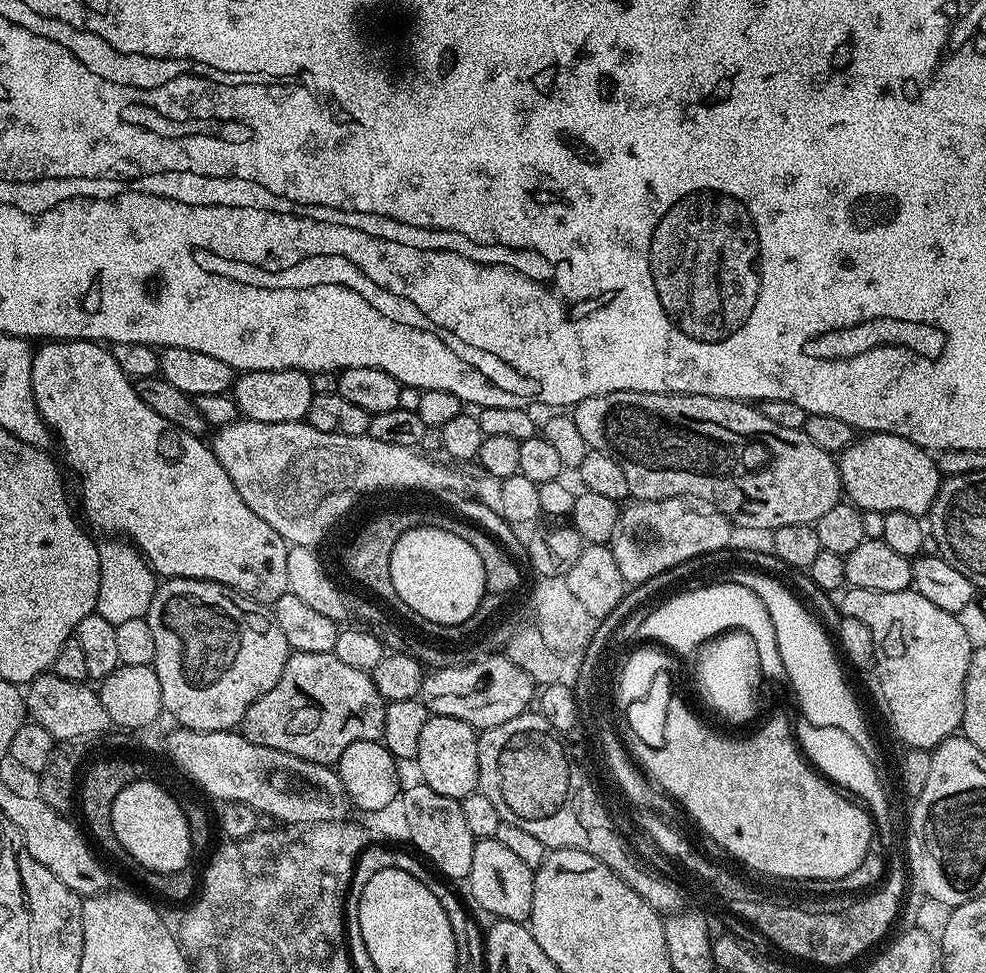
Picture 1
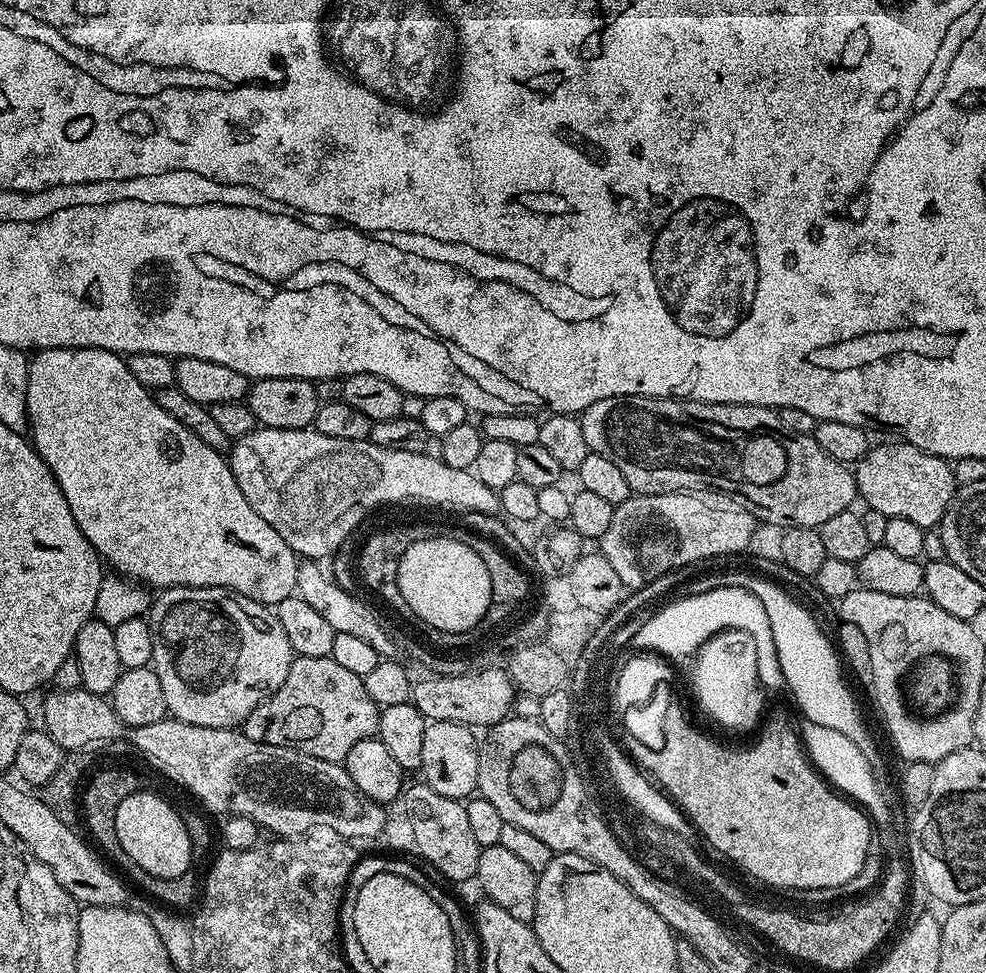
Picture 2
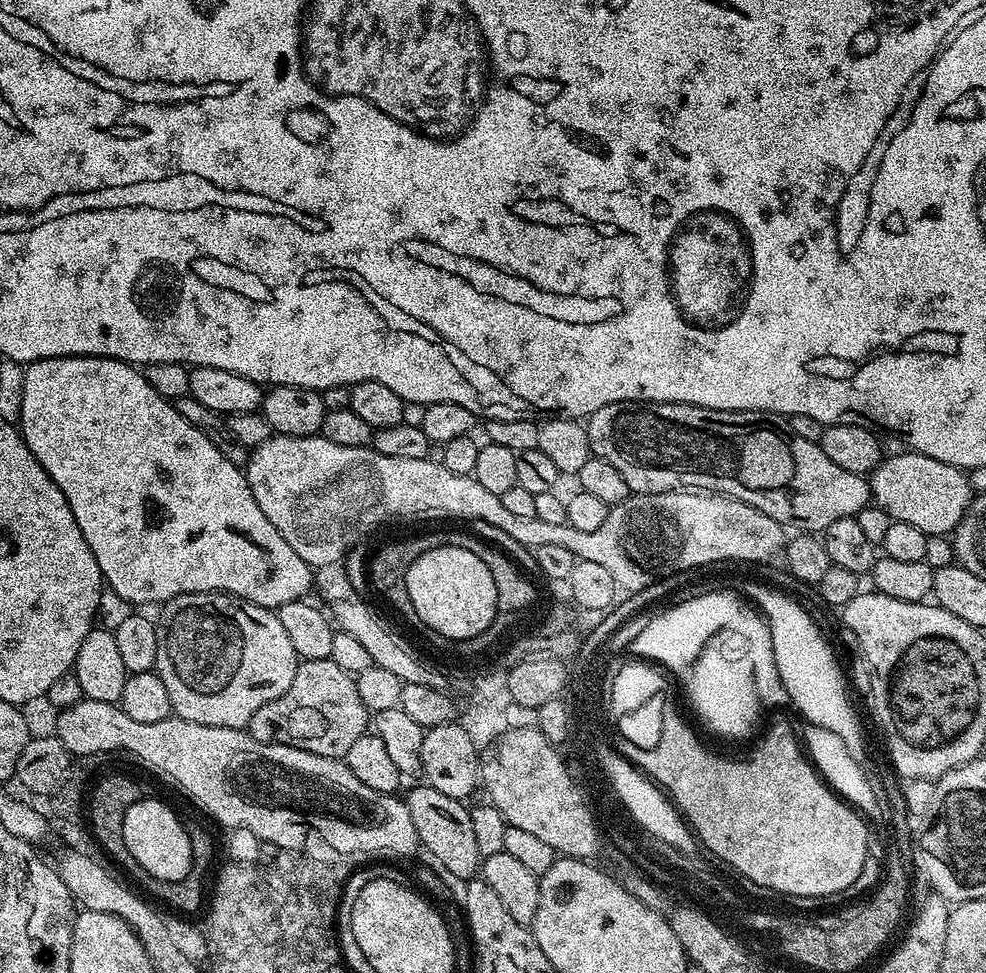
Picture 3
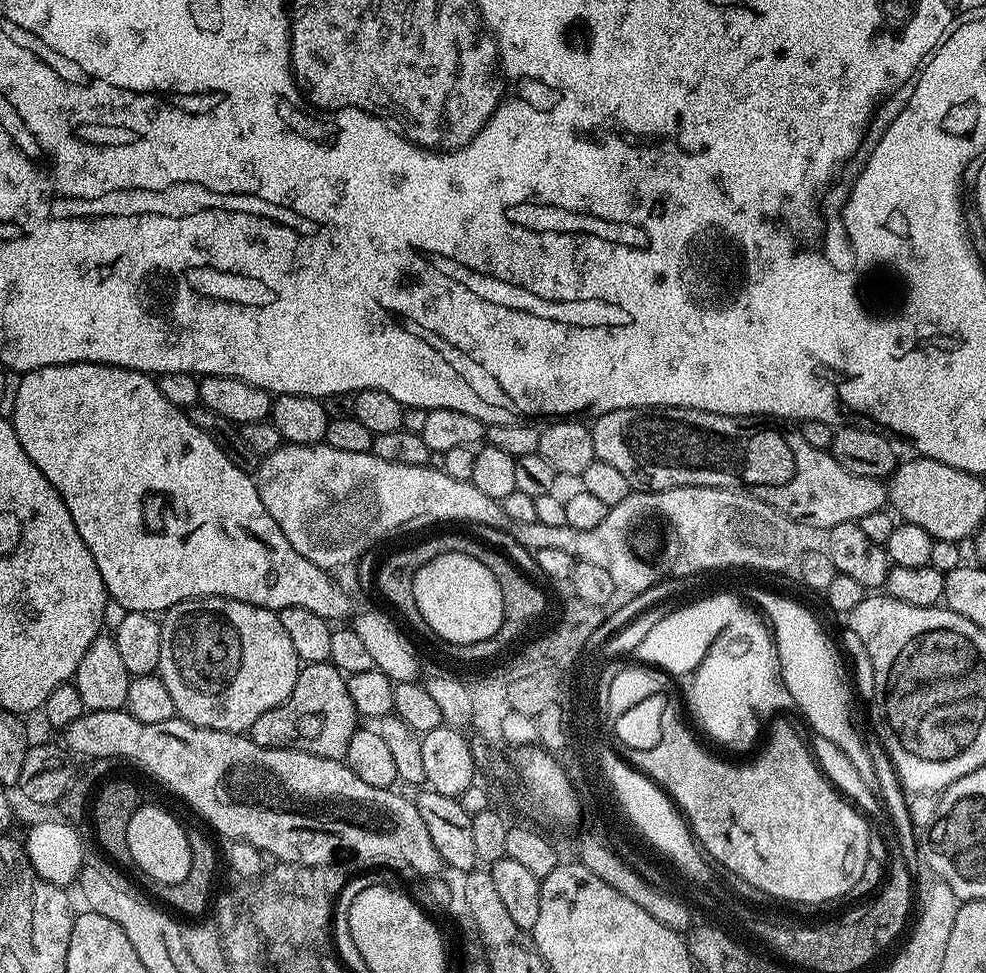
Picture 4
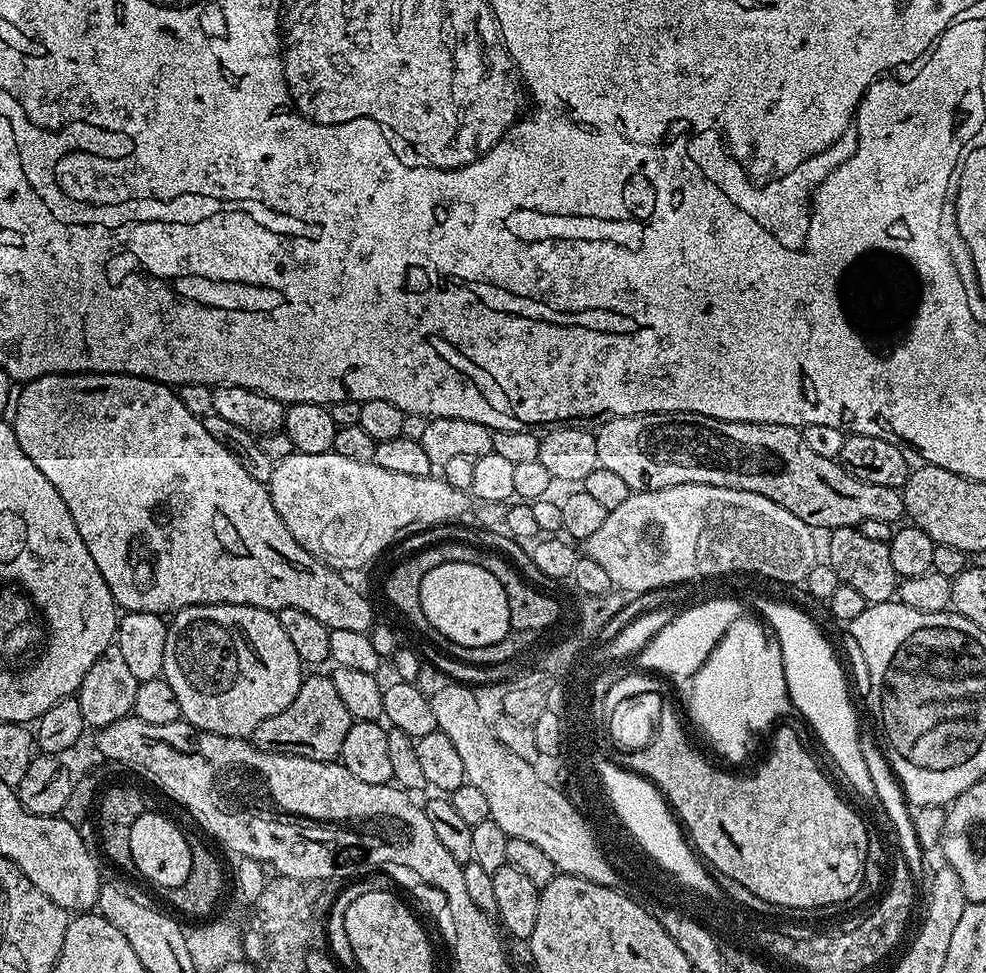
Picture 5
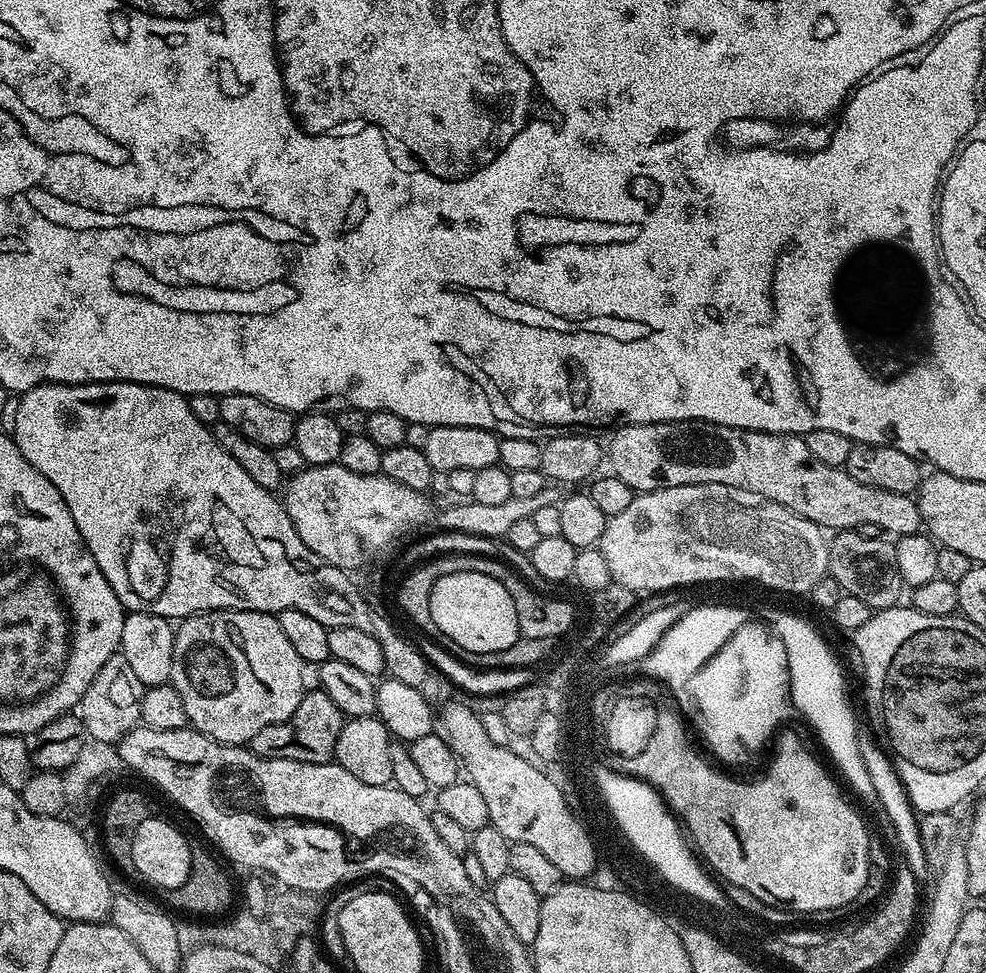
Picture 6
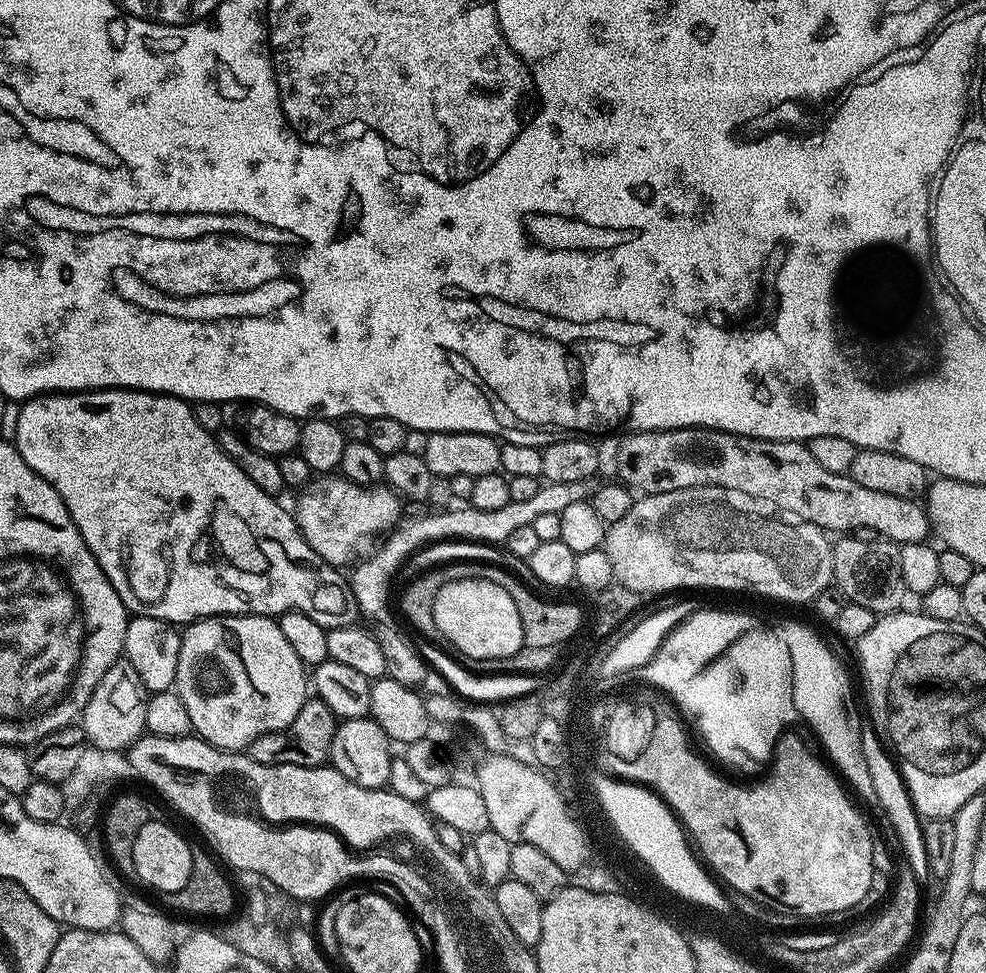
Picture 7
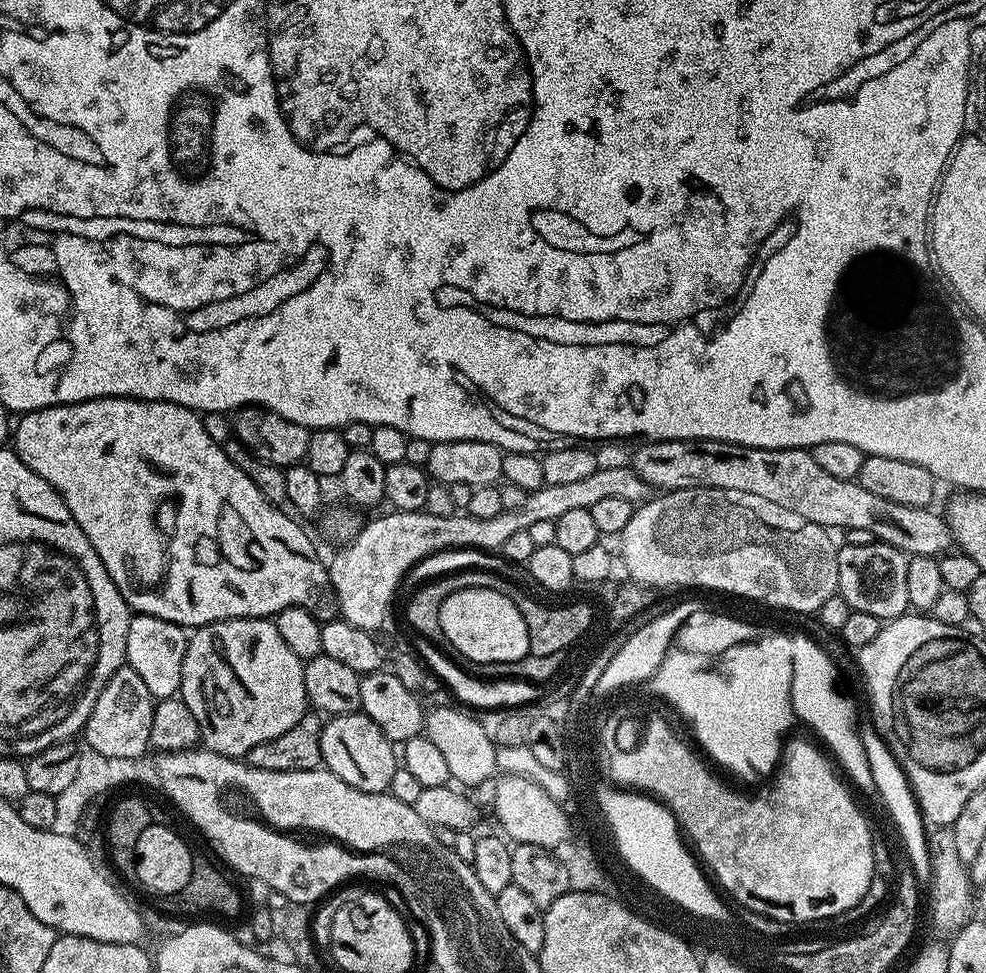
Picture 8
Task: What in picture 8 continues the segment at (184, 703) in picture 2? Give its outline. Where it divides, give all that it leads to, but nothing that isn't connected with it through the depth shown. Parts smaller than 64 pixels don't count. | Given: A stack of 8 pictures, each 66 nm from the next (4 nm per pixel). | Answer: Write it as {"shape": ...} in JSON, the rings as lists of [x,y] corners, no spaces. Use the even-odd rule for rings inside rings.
{"shape":[[[268,618],[219,620],[195,629],[188,638],[178,696],[198,718],[203,747],[244,758],[254,746],[286,734],[310,708],[304,665]]]}

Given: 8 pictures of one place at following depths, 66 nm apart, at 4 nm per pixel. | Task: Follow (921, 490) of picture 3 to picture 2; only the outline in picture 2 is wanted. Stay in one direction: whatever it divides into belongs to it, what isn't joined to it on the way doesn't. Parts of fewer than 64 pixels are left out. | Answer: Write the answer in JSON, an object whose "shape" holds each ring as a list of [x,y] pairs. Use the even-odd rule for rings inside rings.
{"shape":[[[895,442],[896,444],[880,444],[869,447],[868,453],[854,465],[856,490],[861,501],[865,500],[868,508],[878,510],[882,515],[894,518],[910,518],[910,522],[918,522],[926,530],[932,530],[939,525],[946,510],[956,497],[958,487],[953,465],[940,456],[930,454],[926,450],[918,450],[913,444]]]}

